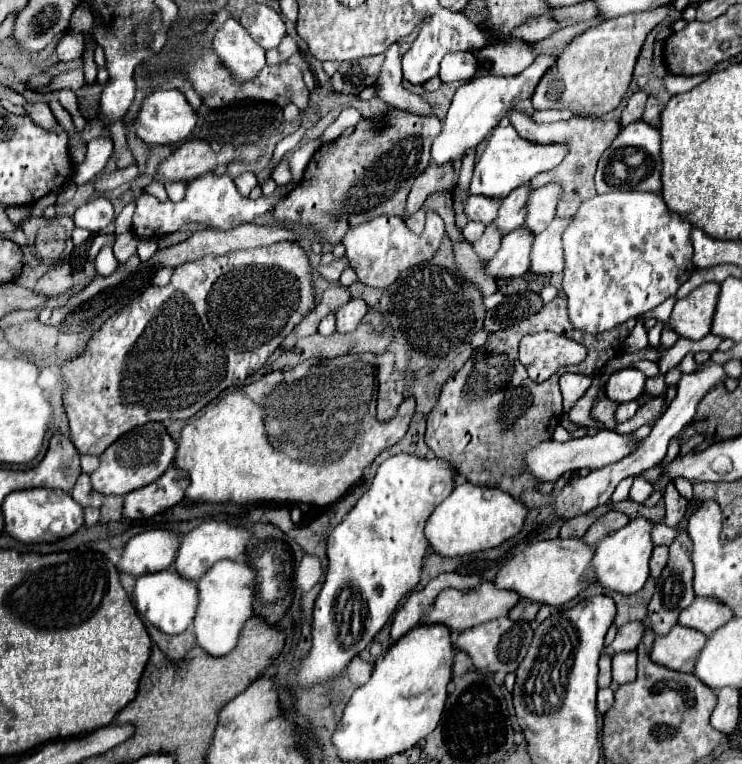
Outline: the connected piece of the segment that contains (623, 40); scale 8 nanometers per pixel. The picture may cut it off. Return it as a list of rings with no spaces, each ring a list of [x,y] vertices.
[[[669,7],[629,13],[623,17],[609,19],[575,37],[565,47],[565,51],[557,57],[557,63],[553,65],[553,69],[549,69],[539,81],[531,97],[533,107],[537,111],[567,109],[567,111],[573,111],[577,117],[601,117],[613,111],[621,103],[631,83],[635,59],[641,51],[645,37],[651,33],[651,29],[657,23],[661,23],[667,17],[667,13],[669,13]]]

